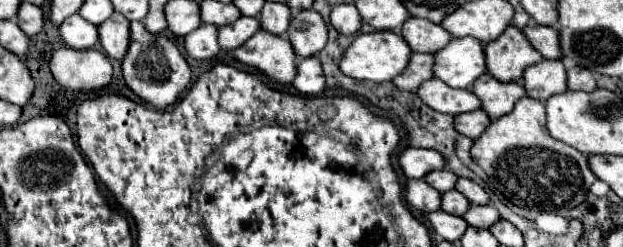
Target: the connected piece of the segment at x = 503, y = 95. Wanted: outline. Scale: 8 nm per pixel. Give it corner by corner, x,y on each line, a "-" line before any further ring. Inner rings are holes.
485,72
475,80
473,92
481,98
483,102
481,108
491,116
491,120
511,112
515,102
525,96
523,84
495,80
495,76
491,76
489,72

